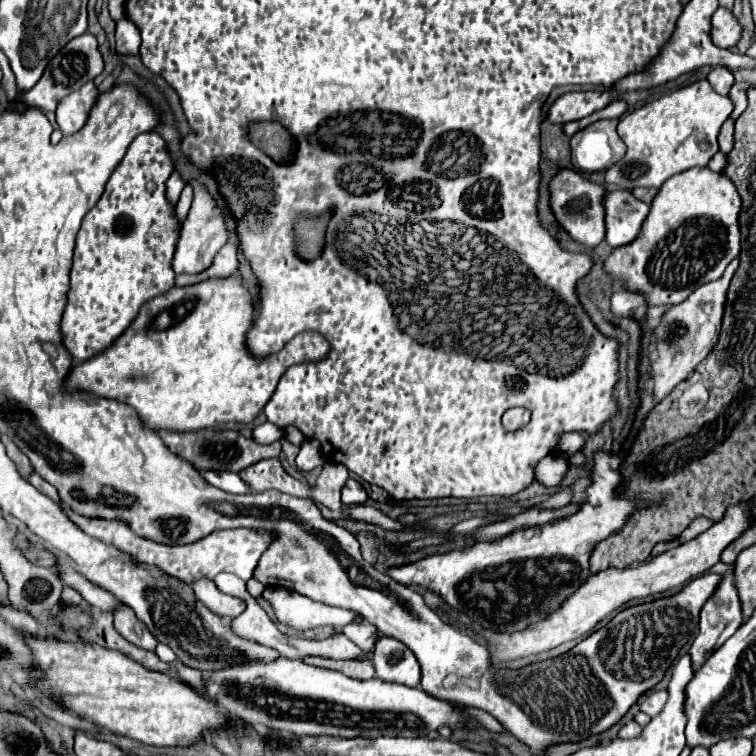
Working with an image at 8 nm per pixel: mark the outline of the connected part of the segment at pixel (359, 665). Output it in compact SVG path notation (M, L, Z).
M365 652L365 654L367 656L359 658L359 660L331 660L331 658L323 658L323 656L307 656L307 664L339 670L345 676L351 676L357 680L369 680L375 676L375 670L371 668L371 652Z

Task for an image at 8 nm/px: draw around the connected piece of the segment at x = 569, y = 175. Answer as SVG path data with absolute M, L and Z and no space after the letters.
M557 170L549 182L551 210L559 226L581 246L595 248L605 238L605 214L603 214L603 188L585 180L575 170Z

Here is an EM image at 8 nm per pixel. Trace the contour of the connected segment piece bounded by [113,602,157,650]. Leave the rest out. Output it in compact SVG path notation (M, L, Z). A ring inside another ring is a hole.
M119 602L119 608L115 608L113 612L115 618L115 630L129 640L131 644L145 648L145 650L155 650L157 640L155 636L149 632L149 628L135 616L135 612L131 612L131 608L127 608L125 604Z

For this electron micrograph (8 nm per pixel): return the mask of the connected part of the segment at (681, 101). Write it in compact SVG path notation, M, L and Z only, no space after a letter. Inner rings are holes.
M699 80L625 114L617 128L627 152L605 170L605 182L627 190L637 186L659 188L677 172L707 166L711 156L719 150L717 134L731 110L733 102L727 96L719 96L707 80Z

